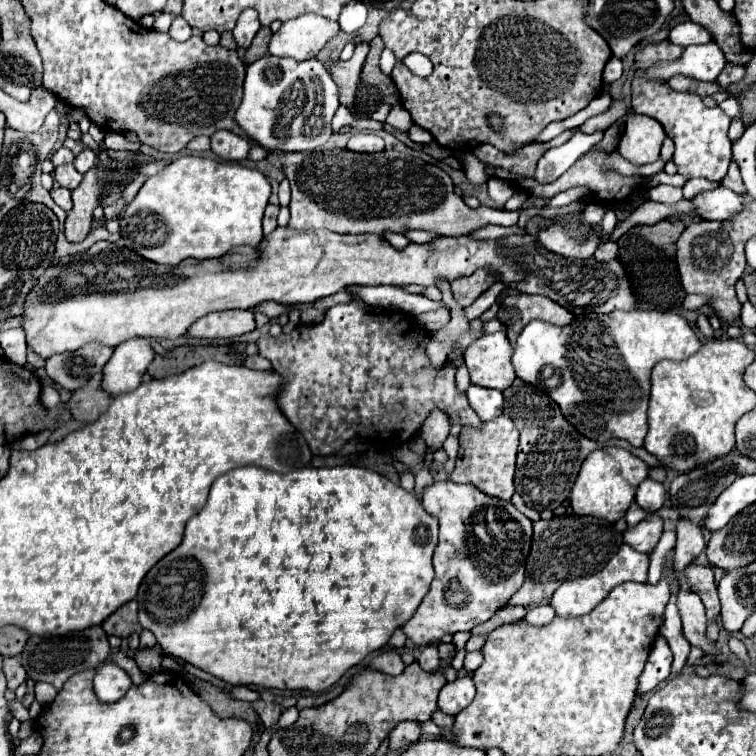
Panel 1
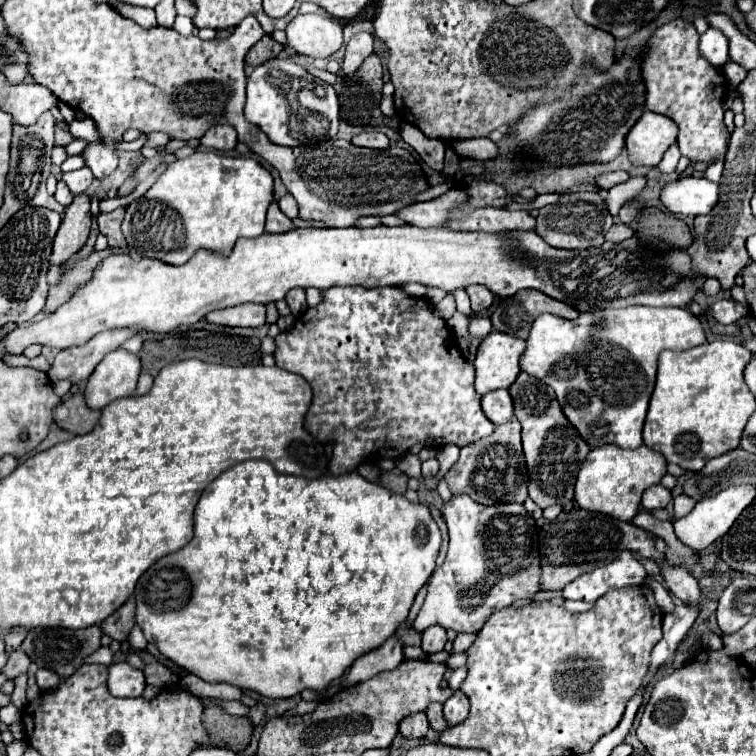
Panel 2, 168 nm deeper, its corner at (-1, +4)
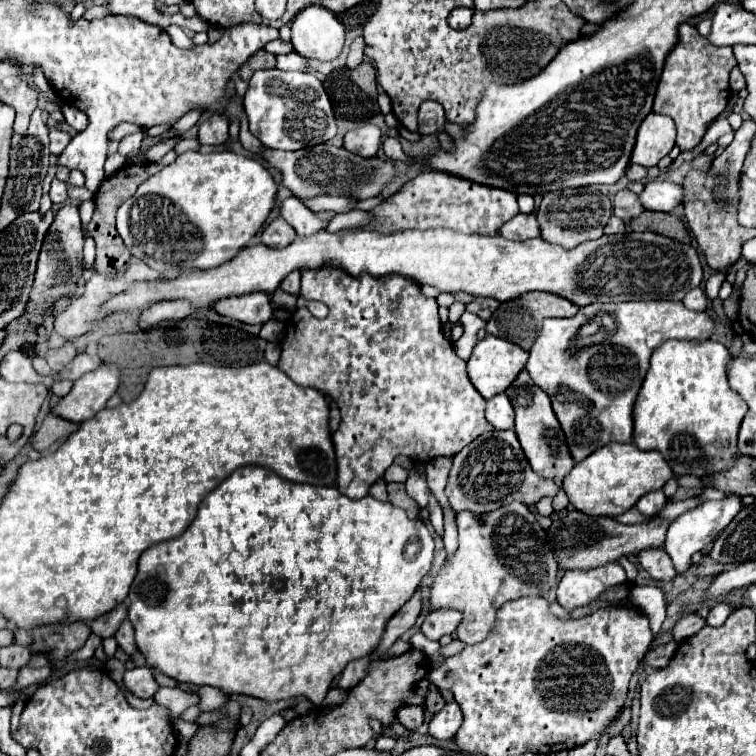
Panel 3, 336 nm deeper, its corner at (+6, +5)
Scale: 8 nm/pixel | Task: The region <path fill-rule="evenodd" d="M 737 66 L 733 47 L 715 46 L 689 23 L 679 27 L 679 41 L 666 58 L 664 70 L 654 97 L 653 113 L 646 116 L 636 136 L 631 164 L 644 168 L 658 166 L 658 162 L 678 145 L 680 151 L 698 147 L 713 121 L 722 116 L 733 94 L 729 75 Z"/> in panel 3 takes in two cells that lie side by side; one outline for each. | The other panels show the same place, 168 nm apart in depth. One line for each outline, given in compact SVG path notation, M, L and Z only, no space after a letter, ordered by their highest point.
M689 23L679 27L679 41L666 58L664 70L654 97L653 112L674 120L677 130L675 145L680 151L692 151L698 147L713 121L722 116L729 97L733 94L729 75L737 66L733 47L715 46L707 37Z
M655 112L649 113L638 129L631 164L644 168L658 166L658 162L675 147L676 139L677 130L672 118Z

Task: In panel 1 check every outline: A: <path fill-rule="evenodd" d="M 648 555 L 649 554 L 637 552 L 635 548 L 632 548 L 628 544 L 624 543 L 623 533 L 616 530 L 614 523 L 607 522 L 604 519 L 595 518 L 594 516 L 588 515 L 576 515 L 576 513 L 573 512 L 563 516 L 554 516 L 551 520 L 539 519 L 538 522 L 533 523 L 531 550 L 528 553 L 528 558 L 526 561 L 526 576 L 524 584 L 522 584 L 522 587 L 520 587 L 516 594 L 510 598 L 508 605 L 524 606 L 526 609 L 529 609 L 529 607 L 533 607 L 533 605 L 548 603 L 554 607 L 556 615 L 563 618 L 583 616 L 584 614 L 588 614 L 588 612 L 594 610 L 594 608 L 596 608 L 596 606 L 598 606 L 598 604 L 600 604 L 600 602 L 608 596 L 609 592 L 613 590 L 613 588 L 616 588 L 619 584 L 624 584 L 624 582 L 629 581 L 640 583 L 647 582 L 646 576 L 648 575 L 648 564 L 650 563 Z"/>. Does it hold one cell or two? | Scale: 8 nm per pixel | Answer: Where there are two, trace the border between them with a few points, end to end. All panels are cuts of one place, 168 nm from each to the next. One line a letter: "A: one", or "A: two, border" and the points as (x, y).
A: two, border (623, 542), (602, 568), (589, 576), (566, 579), (552, 593), (547, 602)

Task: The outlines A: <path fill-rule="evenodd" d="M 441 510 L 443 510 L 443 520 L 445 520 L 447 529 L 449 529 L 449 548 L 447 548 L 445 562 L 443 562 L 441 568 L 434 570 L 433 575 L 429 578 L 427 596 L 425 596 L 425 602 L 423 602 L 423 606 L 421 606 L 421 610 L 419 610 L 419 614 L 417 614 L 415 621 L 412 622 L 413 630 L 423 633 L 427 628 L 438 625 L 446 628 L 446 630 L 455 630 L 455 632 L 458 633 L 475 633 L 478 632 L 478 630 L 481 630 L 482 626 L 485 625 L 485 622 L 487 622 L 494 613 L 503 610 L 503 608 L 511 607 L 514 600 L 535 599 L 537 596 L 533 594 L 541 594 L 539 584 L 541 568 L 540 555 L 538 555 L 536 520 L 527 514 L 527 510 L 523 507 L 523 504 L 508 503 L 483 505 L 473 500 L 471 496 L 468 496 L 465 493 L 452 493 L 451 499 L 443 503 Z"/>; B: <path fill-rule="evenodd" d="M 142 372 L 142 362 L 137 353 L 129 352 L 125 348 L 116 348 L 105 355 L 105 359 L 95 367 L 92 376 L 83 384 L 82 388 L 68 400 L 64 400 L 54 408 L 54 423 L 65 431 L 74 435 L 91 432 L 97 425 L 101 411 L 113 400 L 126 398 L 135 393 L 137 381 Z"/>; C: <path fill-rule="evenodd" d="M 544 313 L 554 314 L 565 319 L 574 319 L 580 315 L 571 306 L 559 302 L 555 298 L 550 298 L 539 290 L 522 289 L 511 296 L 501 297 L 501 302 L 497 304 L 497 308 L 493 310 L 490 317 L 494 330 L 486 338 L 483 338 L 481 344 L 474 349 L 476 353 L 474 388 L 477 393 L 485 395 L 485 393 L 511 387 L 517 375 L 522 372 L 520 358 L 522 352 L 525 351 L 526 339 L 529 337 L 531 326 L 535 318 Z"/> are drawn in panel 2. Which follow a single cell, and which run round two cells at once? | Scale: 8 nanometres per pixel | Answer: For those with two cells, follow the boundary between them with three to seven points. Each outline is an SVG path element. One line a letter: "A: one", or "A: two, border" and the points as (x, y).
A: one
B: two, border (82, 386), (87, 404), (99, 410)
C: two, border (494, 329), (512, 333), (525, 339)

